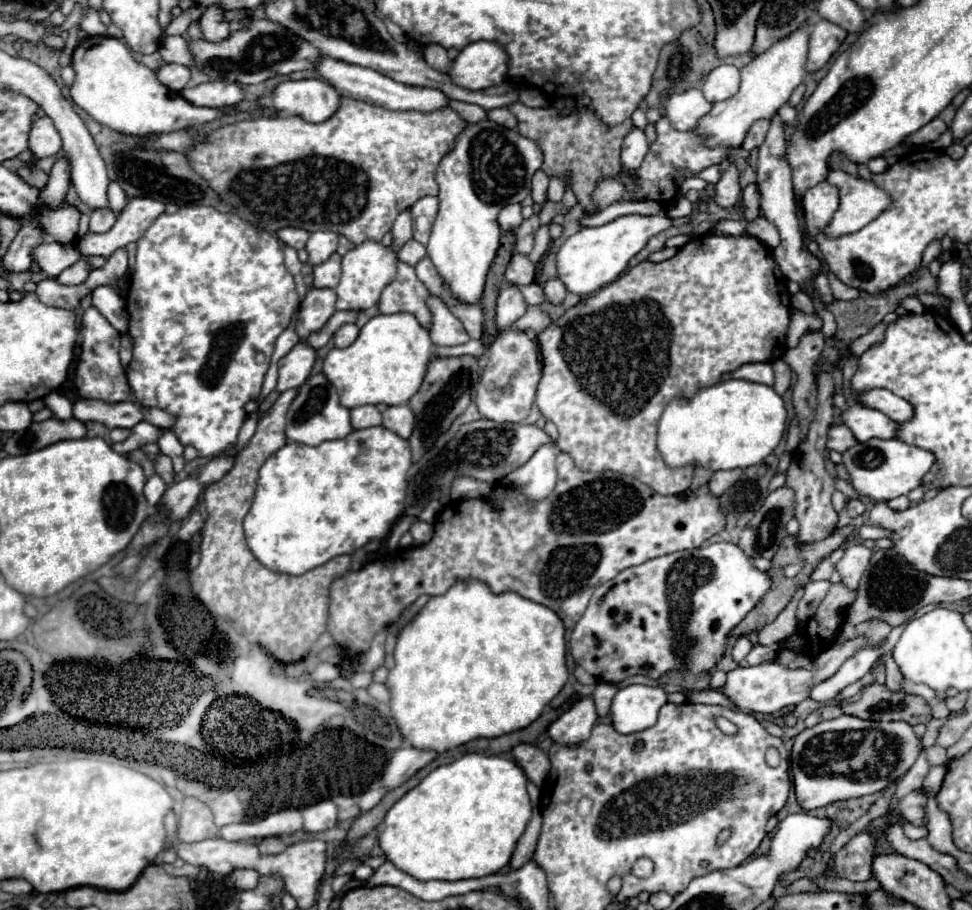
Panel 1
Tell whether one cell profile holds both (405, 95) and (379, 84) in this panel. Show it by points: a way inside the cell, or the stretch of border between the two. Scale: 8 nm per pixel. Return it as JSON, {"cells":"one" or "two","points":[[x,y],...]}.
{"cells":"one","points":[[393,89]]}

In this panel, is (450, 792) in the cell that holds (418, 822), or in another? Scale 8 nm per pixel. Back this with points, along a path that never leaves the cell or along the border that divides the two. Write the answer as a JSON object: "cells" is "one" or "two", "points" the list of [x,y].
{"cells":"one","points":[[440,814]]}

